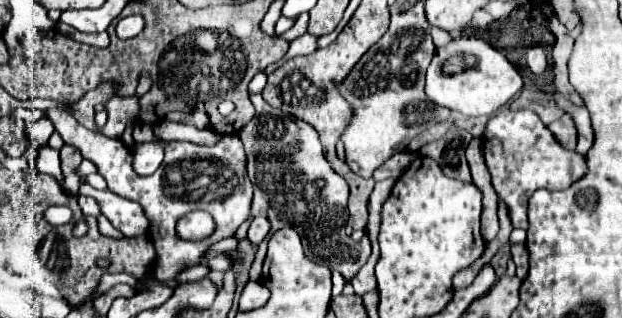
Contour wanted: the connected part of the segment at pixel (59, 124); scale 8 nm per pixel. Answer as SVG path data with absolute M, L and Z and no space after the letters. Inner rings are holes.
M57 107L47 109L45 115L55 125L55 131L63 137L65 143L77 147L81 155L97 165L97 171L105 177L107 189L117 193L123 199L135 201L143 207L143 211L149 217L149 229L147 235L153 241L157 249L157 269L155 277L159 281L173 279L181 267L185 265L197 265L201 253L221 239L227 239L235 235L237 227L245 223L251 217L251 199L253 199L253 185L247 177L245 167L245 149L237 135L219 135L219 141L215 145L197 145L191 141L171 141L165 145L165 159L161 167L149 175L139 177L131 167L131 151L125 147L121 139L105 137L103 133L95 133L85 129L75 121L75 117L67 111L61 111ZM169 183L175 187L173 197L169 197ZM189 211L207 211L213 215L217 229L211 237L205 241L181 241L177 235L171 235L171 227L175 221L189 213Z

